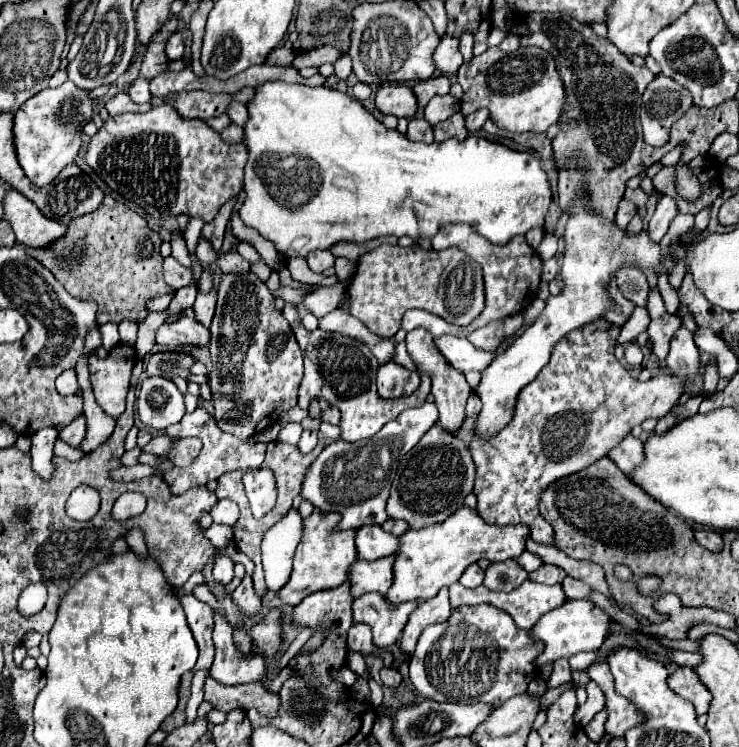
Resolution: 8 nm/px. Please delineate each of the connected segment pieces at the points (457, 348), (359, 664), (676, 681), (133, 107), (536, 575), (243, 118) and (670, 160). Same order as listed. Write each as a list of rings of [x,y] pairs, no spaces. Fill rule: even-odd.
[[[438,337],[436,341],[438,351],[452,363],[452,367],[456,367],[462,373],[470,373],[470,371],[484,371],[492,359],[496,357],[494,351],[482,351],[476,349],[468,339],[460,339],[460,337]]]
[[[348,649],[348,655],[346,655],[346,667],[350,667],[356,675],[362,675],[362,677],[368,677],[368,667],[364,663],[364,659],[360,657],[360,653],[352,653],[352,649]]]
[[[678,667],[670,677],[668,677],[668,687],[678,693],[680,697],[688,699],[694,703],[696,713],[708,713],[712,695],[706,691],[706,685],[700,681],[700,677],[696,677],[692,667]]]
[[[119,92],[106,103],[105,108],[110,116],[114,116],[127,112],[146,112],[151,109],[151,103],[135,104],[129,94]]]
[[[542,563],[540,569],[532,571],[528,579],[532,581],[538,581],[538,583],[548,583],[548,585],[554,585],[554,583],[562,583],[566,577],[564,569],[558,567],[558,565],[548,565],[548,563]]]
[[[232,103],[226,113],[228,113],[230,119],[232,119],[236,125],[240,125],[240,127],[244,127],[246,121],[248,121],[248,107],[242,105],[242,103]]]
[[[680,143],[680,145],[676,145],[672,151],[668,151],[664,157],[662,157],[662,165],[676,165],[678,161],[680,161],[680,157],[682,157],[682,151],[684,151],[684,143]]]

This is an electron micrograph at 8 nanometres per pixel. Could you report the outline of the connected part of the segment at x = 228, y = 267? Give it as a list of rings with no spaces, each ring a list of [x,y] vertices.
[[[229,251],[222,254],[217,260],[216,264],[225,273],[248,273],[250,265],[237,252]]]

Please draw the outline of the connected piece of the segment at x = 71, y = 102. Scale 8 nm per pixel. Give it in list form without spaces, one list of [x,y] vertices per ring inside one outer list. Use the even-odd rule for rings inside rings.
[[[66,81],[56,89],[40,91],[14,113],[12,131],[18,163],[34,185],[42,187],[50,183],[66,165],[74,163],[76,155],[80,153],[82,127],[94,113],[94,101],[88,93],[90,91],[86,89],[76,89],[72,81]]]

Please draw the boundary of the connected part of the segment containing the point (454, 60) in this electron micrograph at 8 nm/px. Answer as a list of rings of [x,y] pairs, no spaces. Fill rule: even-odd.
[[[442,37],[440,39],[440,45],[436,47],[434,51],[434,65],[440,73],[444,75],[452,75],[460,69],[460,65],[464,63],[462,61],[462,53],[458,51],[458,39],[456,37]]]

